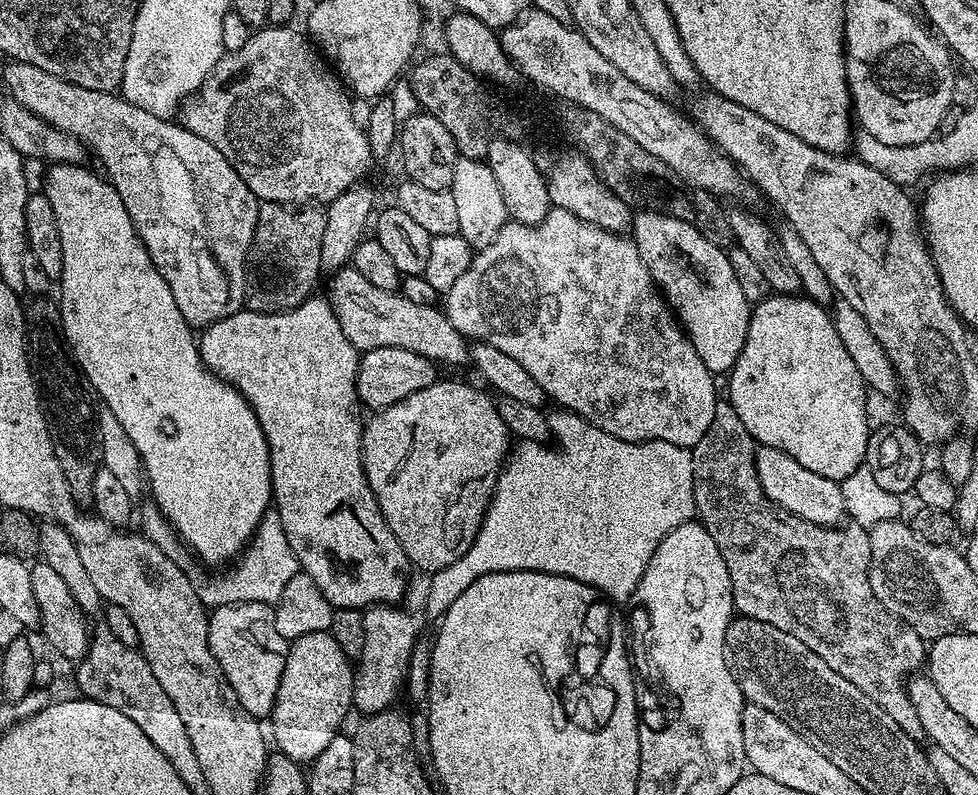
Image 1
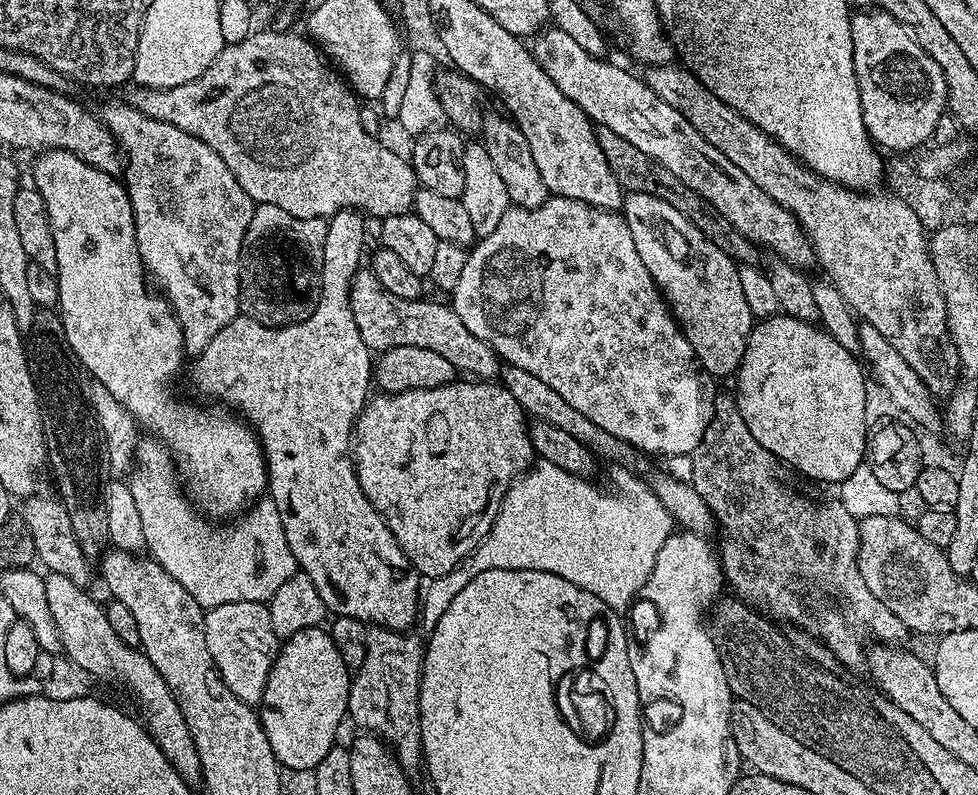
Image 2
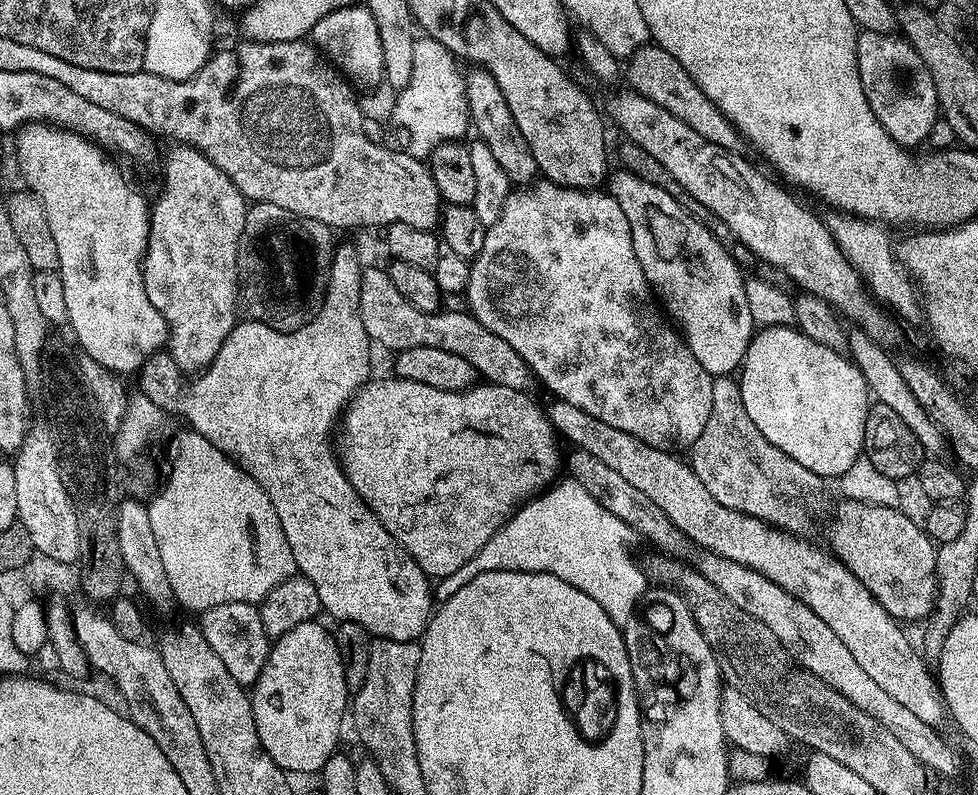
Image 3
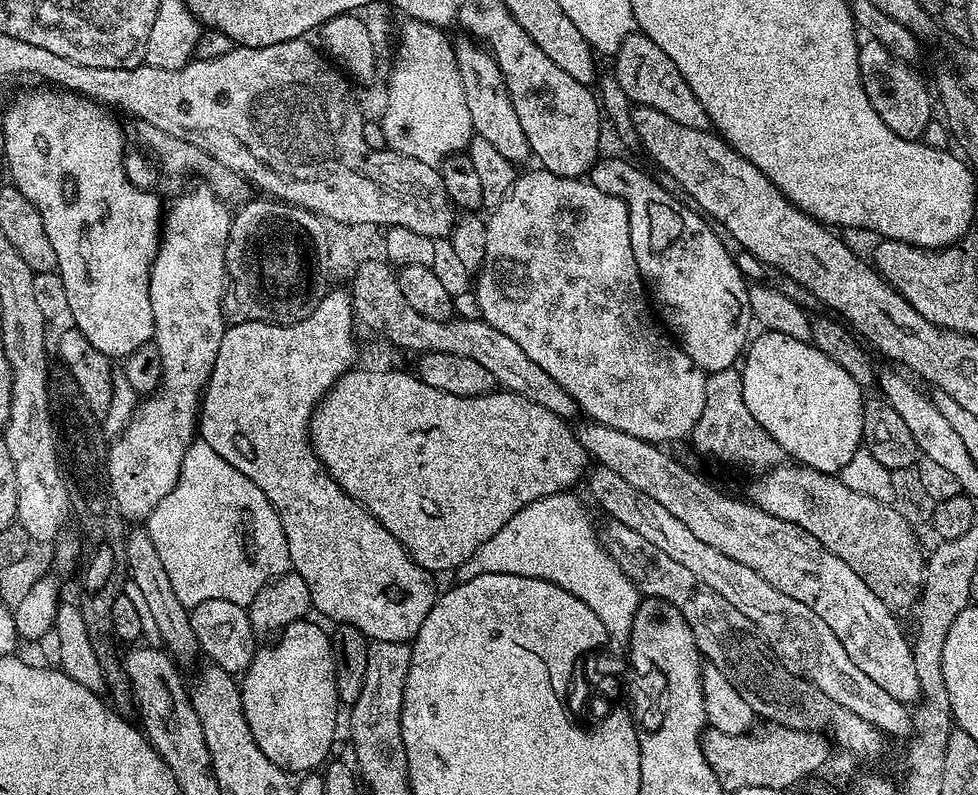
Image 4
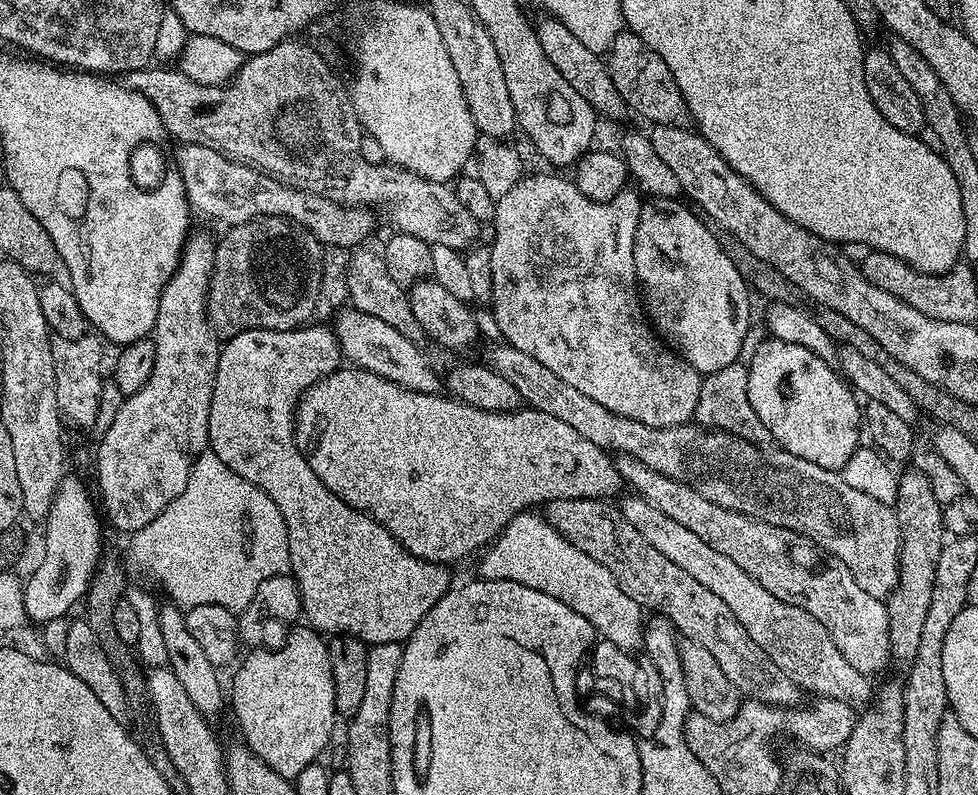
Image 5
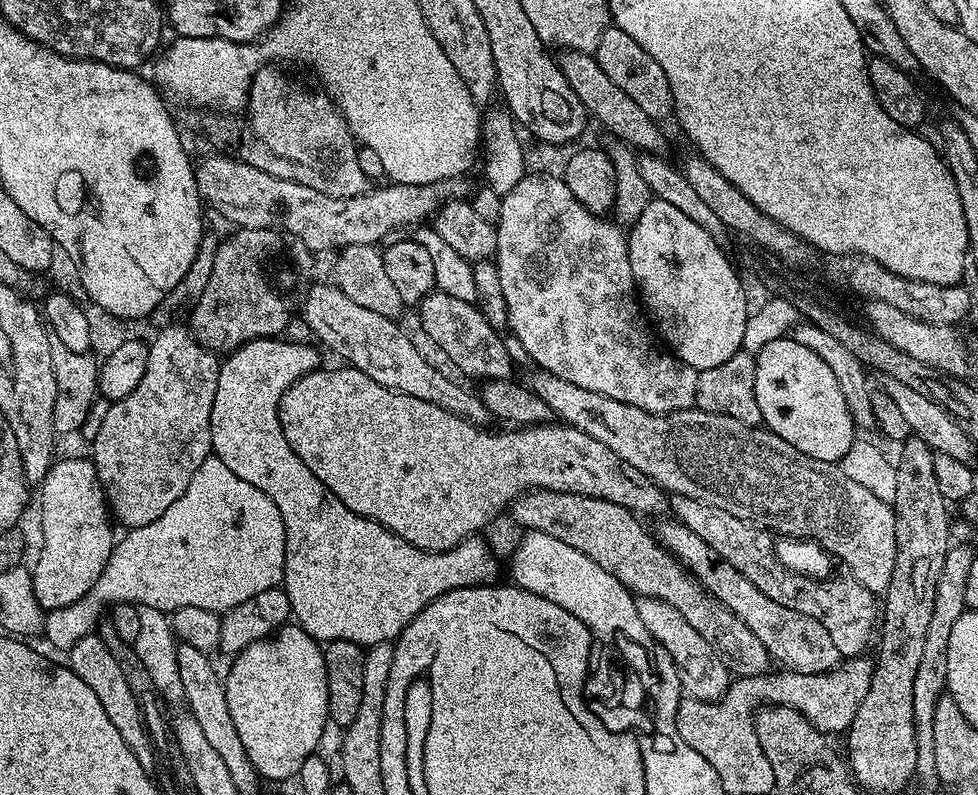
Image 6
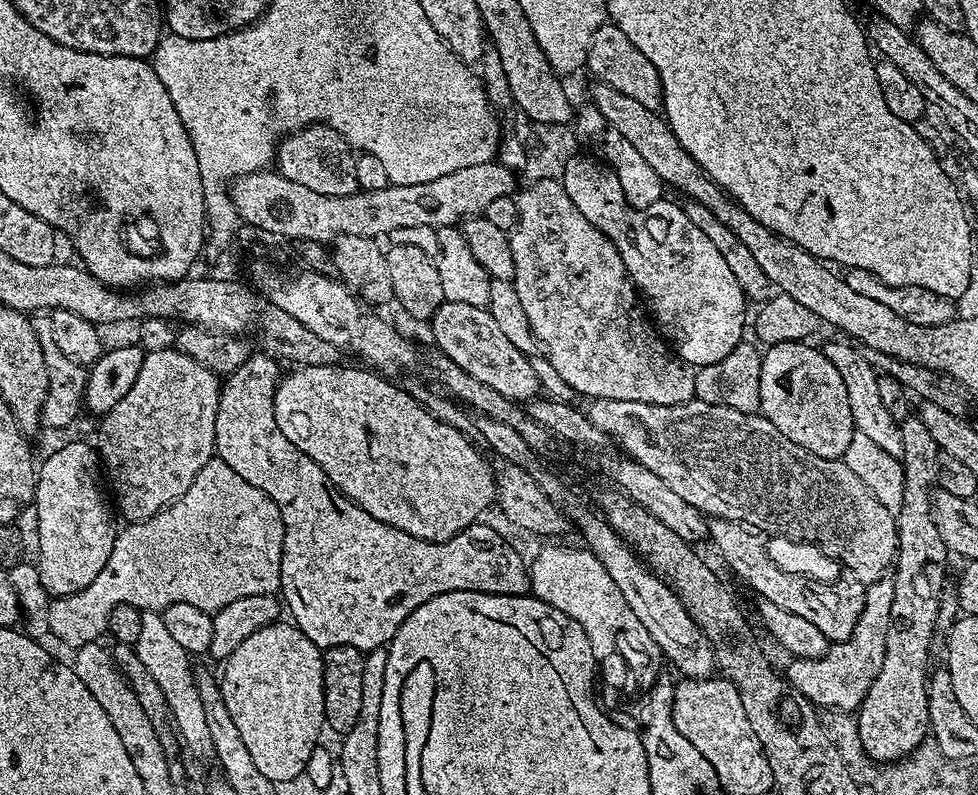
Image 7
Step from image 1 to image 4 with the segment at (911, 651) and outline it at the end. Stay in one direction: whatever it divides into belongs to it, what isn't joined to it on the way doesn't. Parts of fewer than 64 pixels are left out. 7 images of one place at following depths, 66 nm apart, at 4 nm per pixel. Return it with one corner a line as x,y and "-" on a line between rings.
735,367
707,373
706,406
702,406
702,418
694,426
690,442
704,456
717,460
720,464
733,464
736,468
756,468
767,470
785,463
782,446
758,426
758,418
750,414
746,398
742,398
742,378

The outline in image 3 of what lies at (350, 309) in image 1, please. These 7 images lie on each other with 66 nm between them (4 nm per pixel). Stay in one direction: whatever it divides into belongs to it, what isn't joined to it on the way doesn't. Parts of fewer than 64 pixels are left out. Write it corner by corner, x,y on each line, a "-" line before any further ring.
365,267
360,274
360,317
362,326
366,326
366,334
369,341
381,344
384,348
399,350
401,348
413,348
414,346
434,346
438,350
450,350
450,354
458,354
458,358
466,358
470,366
489,384
501,384
511,388
527,389
528,383
533,383
534,377
532,371
526,366
526,362
520,357
508,342
502,342
498,334
486,330
482,322
478,322
467,311
447,312
441,310
438,312
423,312
418,310
402,294
398,294
392,279
388,277
387,271
383,267

